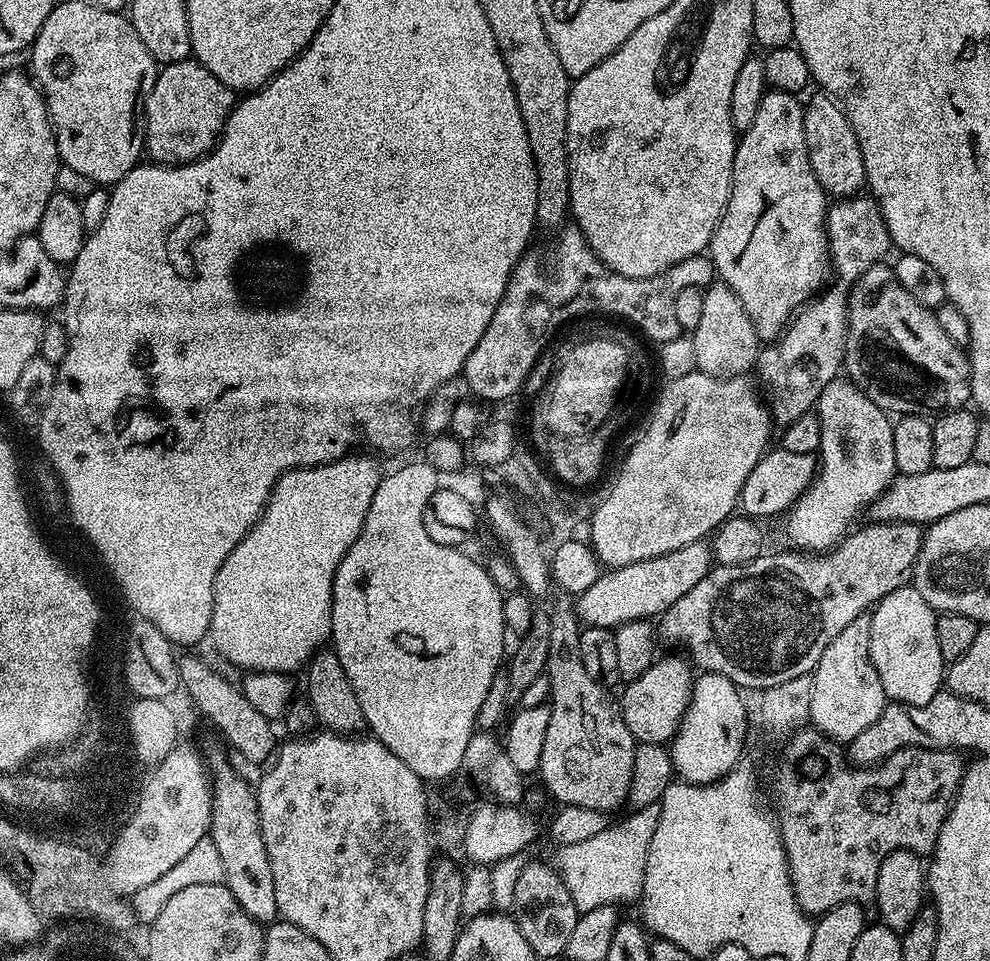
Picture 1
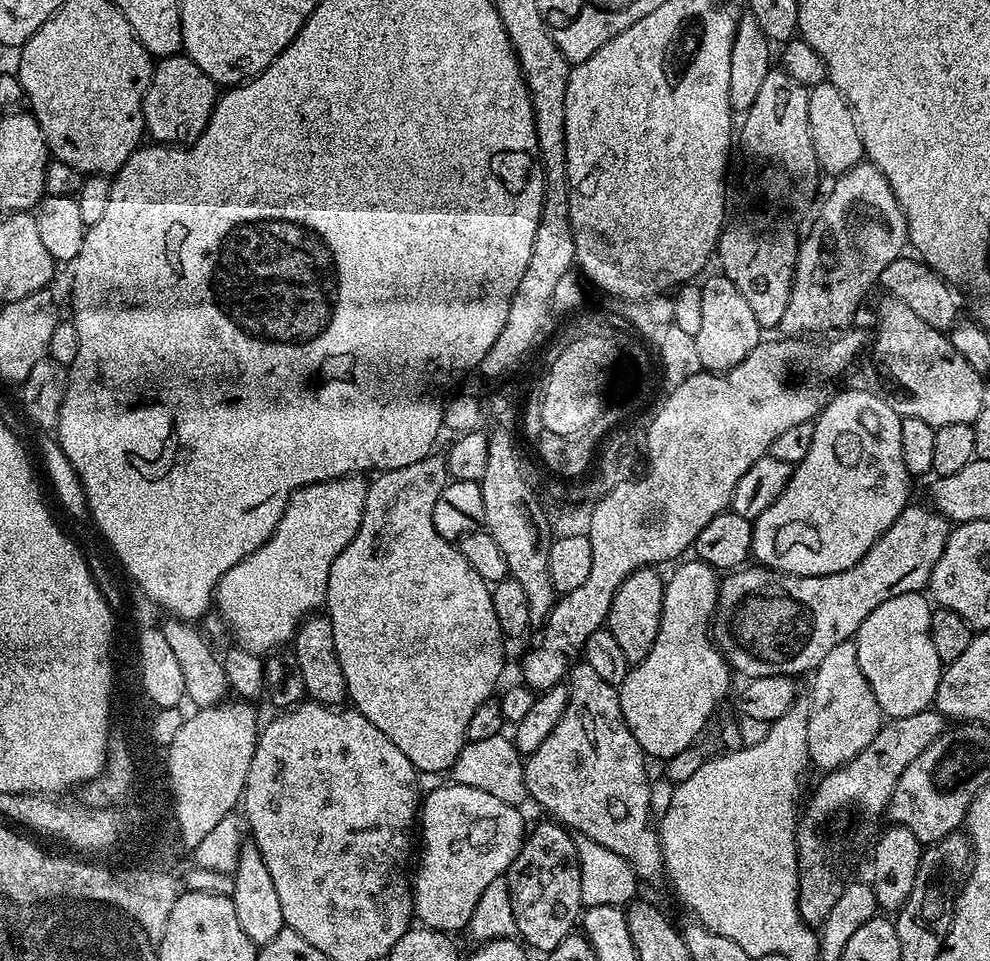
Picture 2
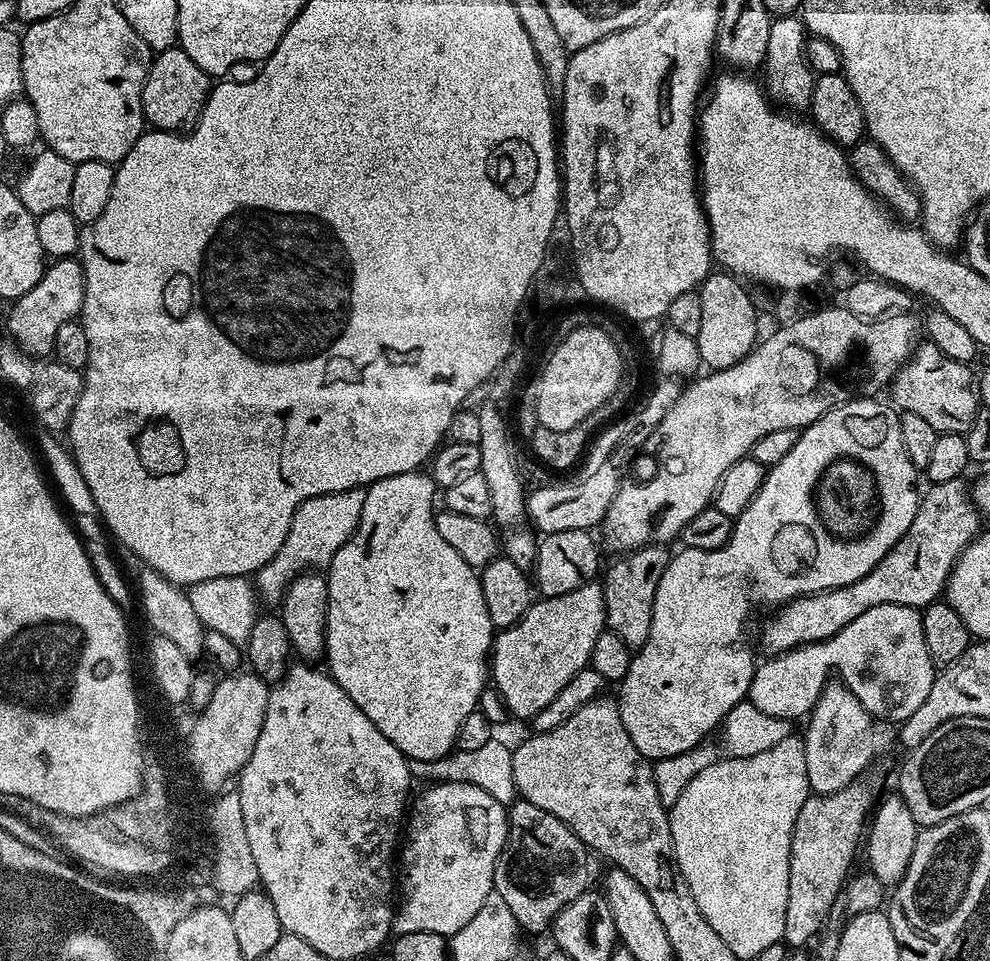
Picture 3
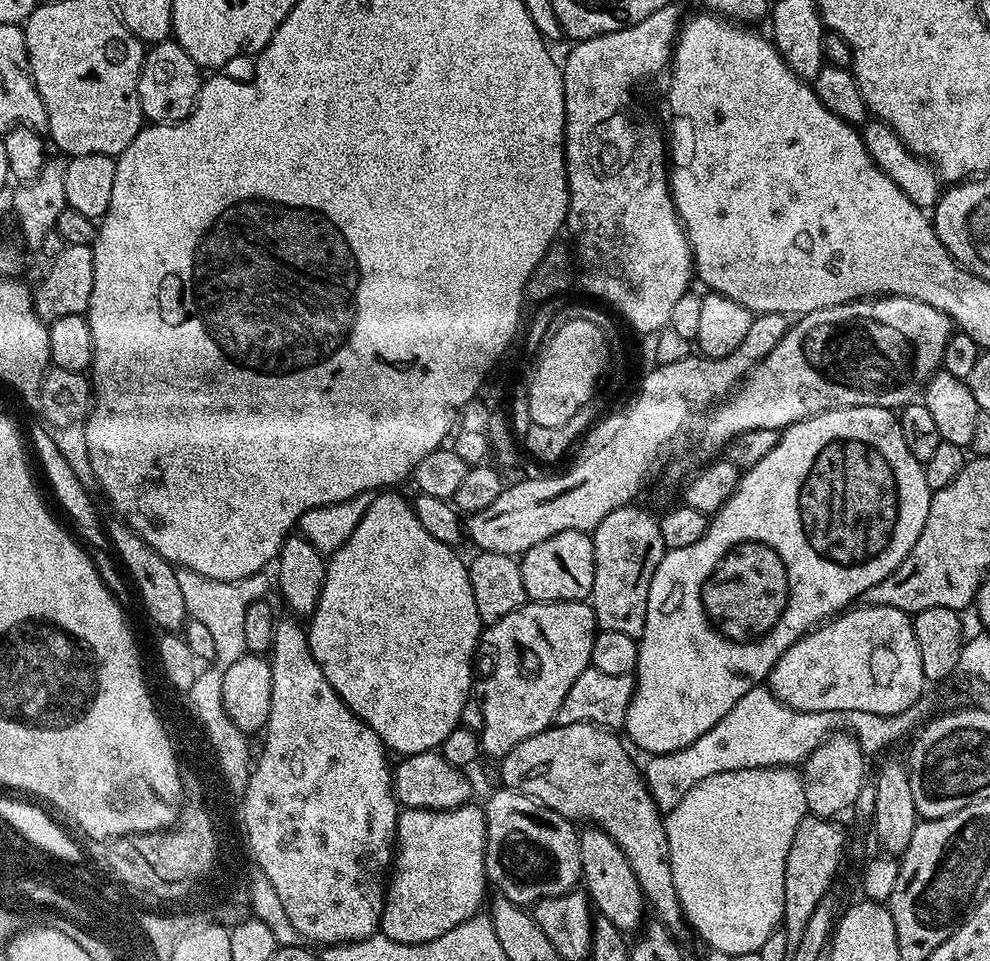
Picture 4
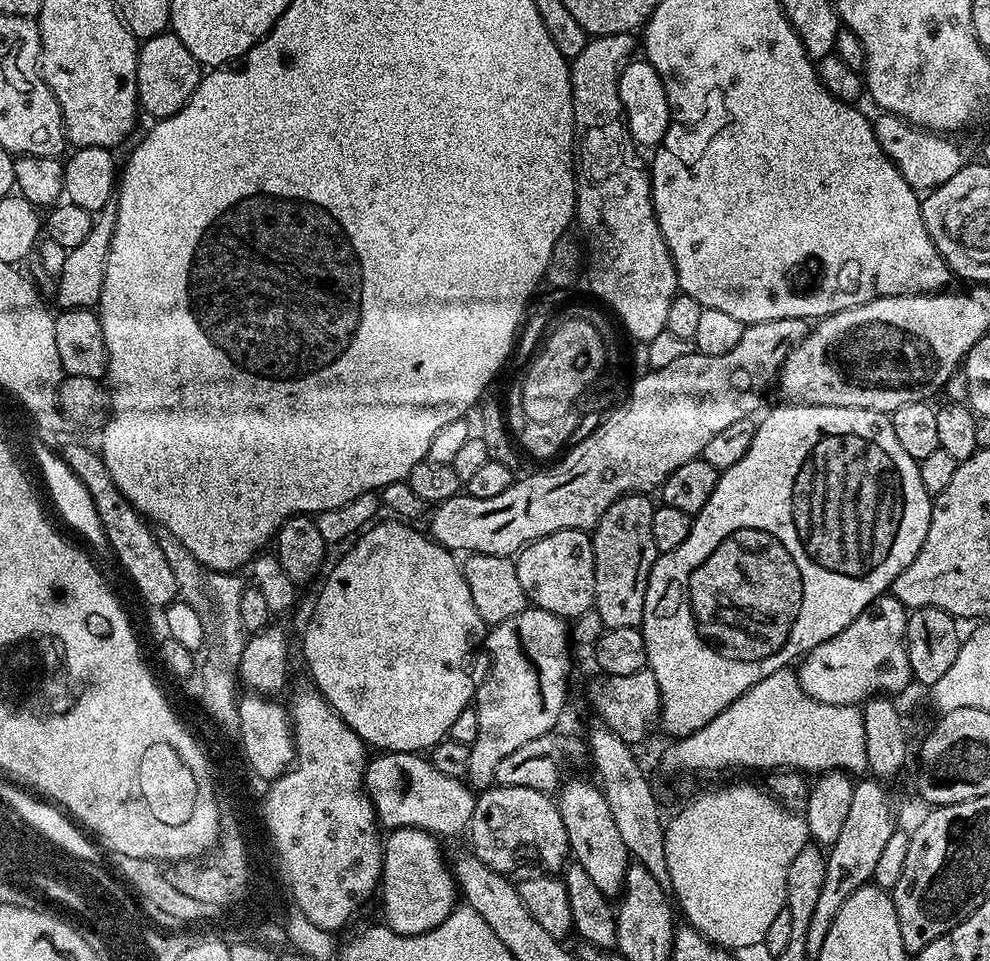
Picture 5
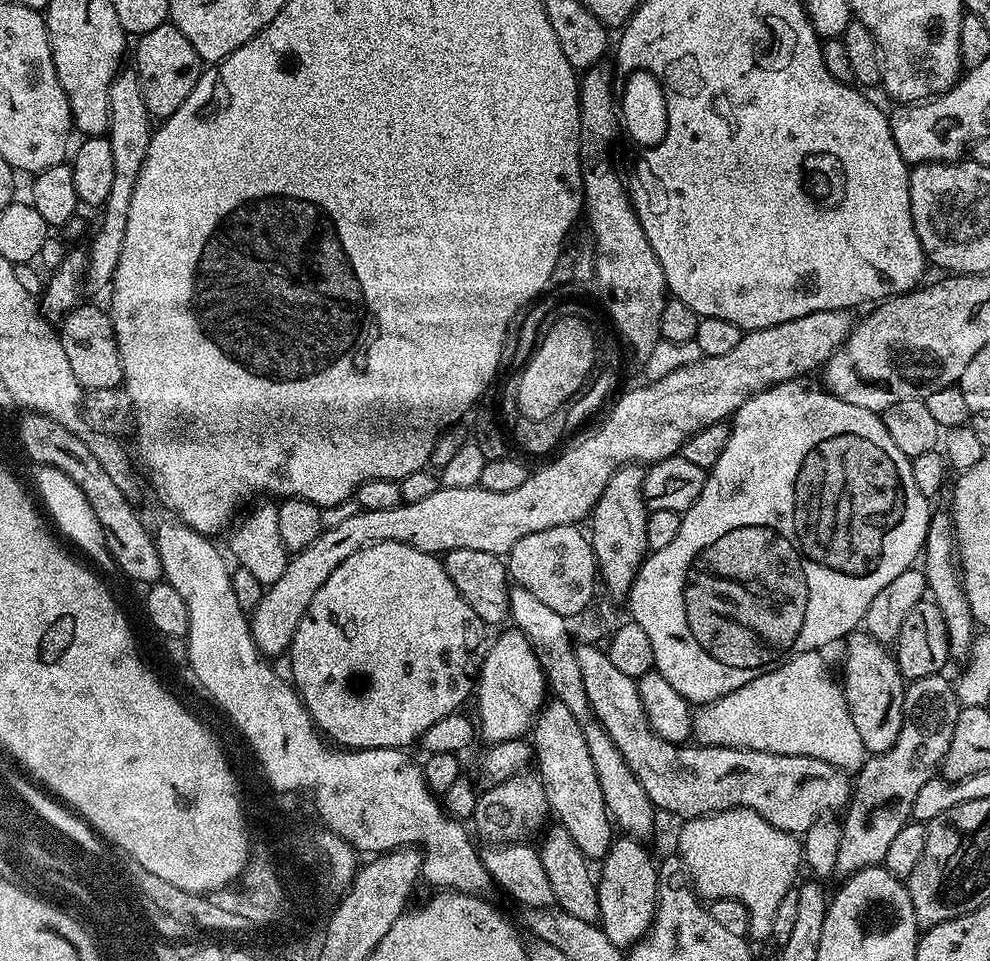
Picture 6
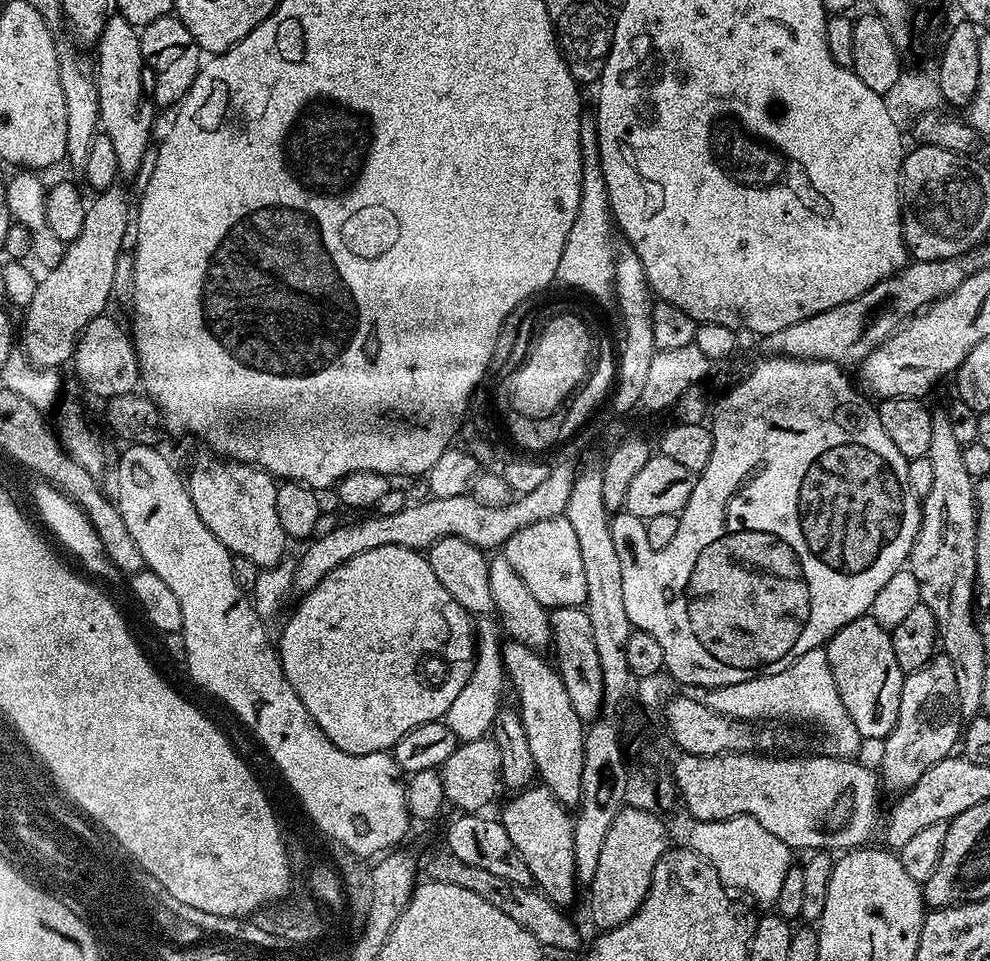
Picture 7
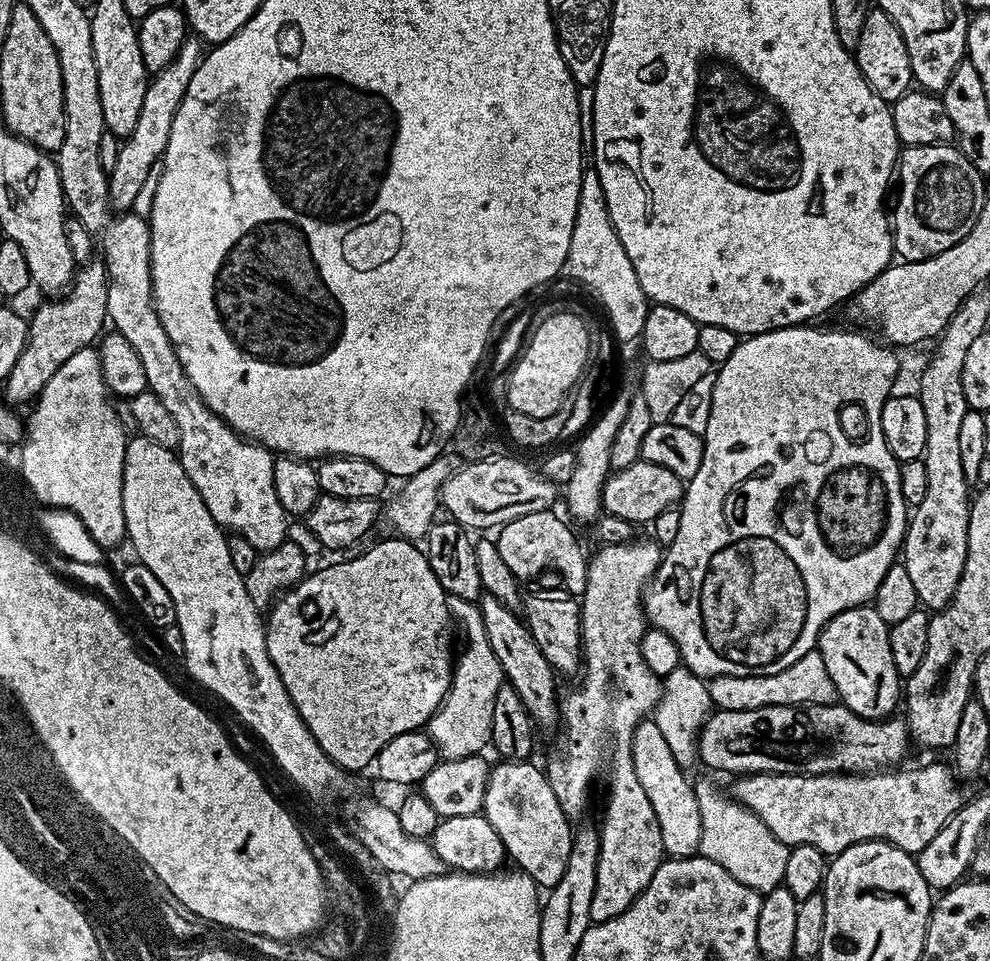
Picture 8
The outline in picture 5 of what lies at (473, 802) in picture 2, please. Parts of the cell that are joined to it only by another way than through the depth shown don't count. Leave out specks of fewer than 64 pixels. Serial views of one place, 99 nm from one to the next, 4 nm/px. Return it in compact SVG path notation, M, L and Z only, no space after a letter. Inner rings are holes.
M418 827L391 829L384 840L380 883L385 927L403 936L417 936L441 925L458 902L458 889L437 837Z

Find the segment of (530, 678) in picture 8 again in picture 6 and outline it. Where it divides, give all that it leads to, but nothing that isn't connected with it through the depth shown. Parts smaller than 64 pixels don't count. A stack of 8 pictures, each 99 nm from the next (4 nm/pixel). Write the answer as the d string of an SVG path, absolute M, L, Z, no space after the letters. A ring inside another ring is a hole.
M549 699L530 729L530 743L534 753L534 768L546 790L546 802L551 815L560 819L557 820L559 827L565 828L570 838L578 842L578 850L582 850L589 861L603 860L614 839L614 823L603 801L598 774L590 760L586 738L583 737L583 725L561 700Z

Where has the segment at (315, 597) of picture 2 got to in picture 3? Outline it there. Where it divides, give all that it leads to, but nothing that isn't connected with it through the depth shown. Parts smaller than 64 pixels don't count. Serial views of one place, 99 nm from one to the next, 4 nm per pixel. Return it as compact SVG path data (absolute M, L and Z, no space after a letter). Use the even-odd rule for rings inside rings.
M351 488L345 492L335 492L325 496L315 496L306 502L294 514L286 542L273 560L255 573L254 585L259 599L279 601L288 583L305 570L320 570L332 563L334 554L350 539L358 526L362 506L364 505L364 488Z

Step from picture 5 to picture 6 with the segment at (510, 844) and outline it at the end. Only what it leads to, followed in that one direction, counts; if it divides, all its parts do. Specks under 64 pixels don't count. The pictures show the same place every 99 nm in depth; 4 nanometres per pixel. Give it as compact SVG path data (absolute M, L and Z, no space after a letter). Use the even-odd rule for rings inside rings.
M525 770L514 774L512 778L506 778L506 782L498 782L498 786L483 789L476 797L470 824L474 832L476 827L475 835L480 835L484 842L515 844L532 838L528 836L534 835L536 831L539 833L545 827L544 819L549 819L549 816L546 790L539 775L535 771Z

